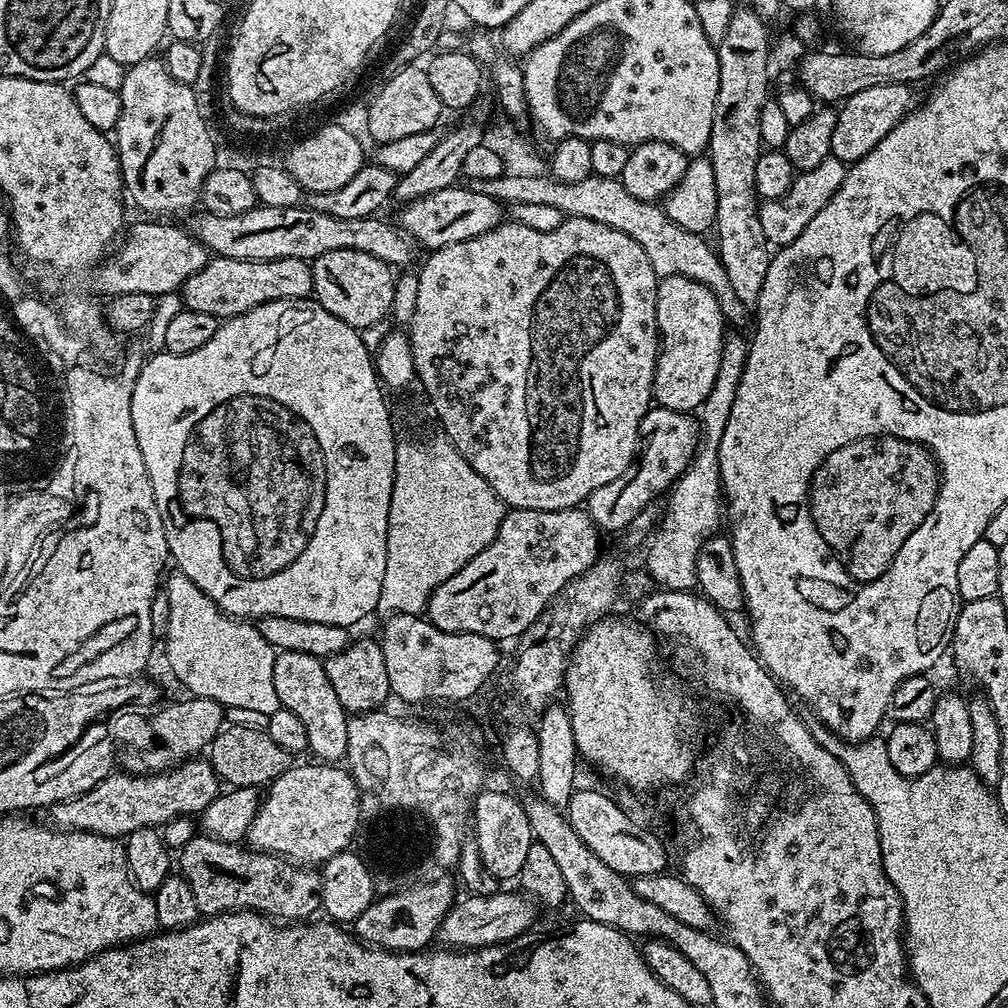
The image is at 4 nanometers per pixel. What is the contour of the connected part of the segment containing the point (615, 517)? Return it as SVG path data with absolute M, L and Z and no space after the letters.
M653 406L640 423L640 440L642 443L638 448L636 472L635 468L629 470L612 484L602 486L588 495L586 511L592 515L592 521L601 533L631 529L634 518L638 518L638 514L646 510L648 504L660 498L656 496L663 497L671 489L696 457L696 448L700 445L700 425L695 415Z

